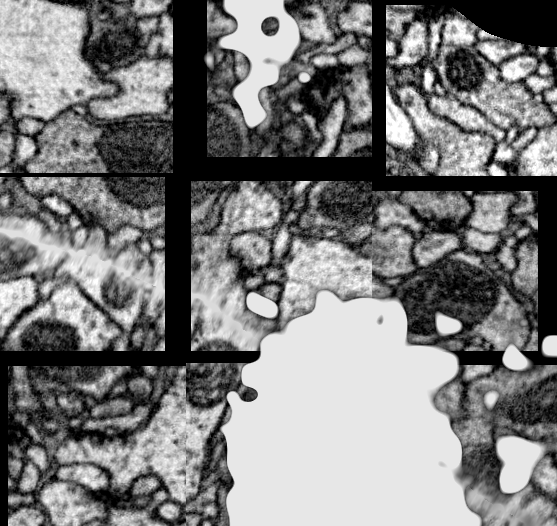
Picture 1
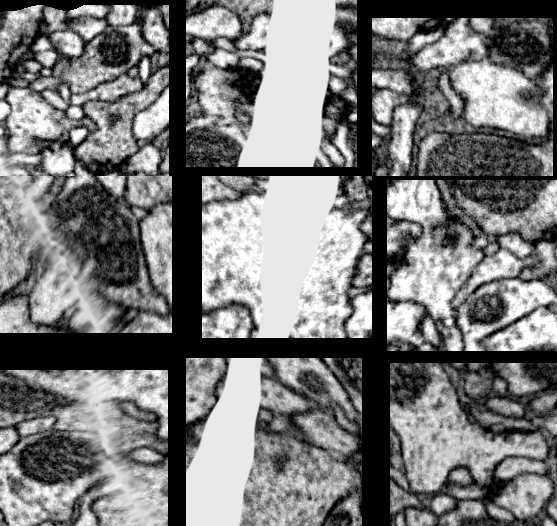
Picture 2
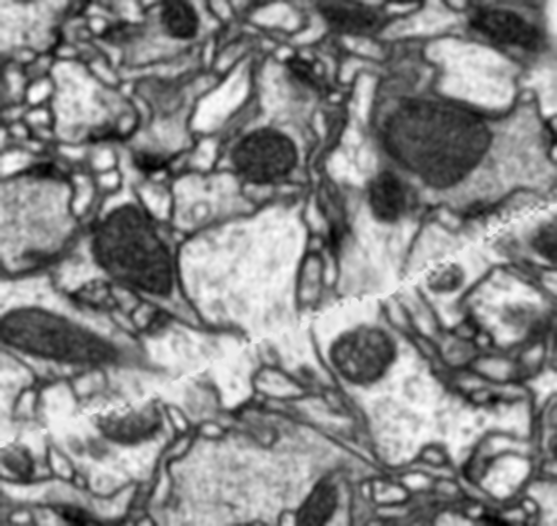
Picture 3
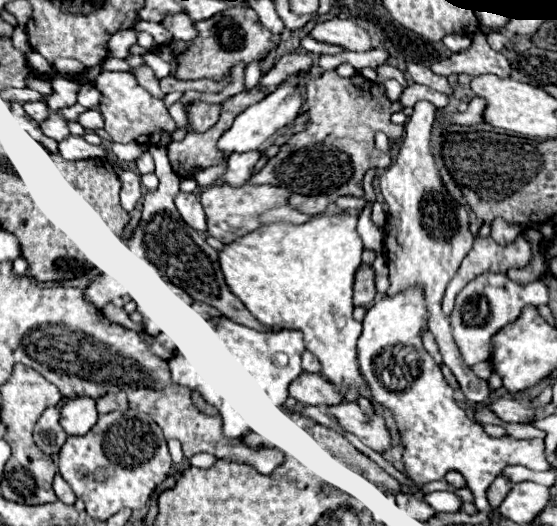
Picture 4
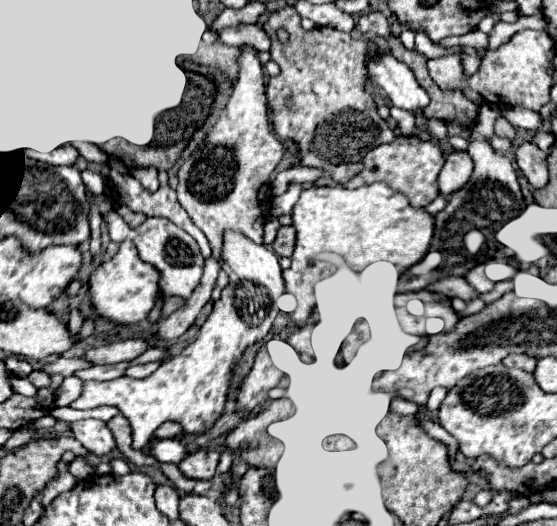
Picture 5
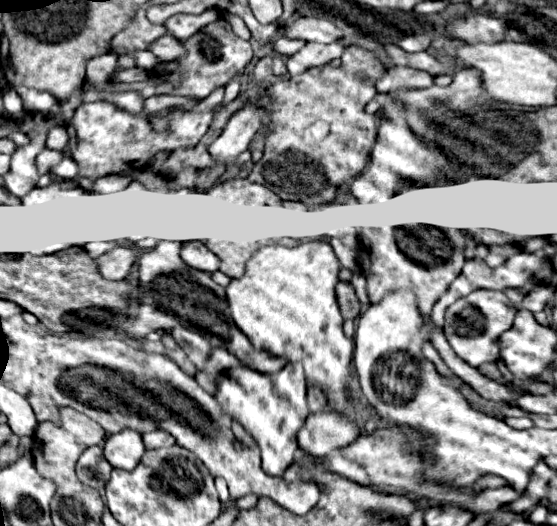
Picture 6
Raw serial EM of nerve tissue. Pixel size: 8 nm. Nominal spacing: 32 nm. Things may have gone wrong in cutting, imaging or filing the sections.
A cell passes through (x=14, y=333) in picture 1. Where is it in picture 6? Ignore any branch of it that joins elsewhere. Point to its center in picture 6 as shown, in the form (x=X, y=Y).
(x=527, y=349)

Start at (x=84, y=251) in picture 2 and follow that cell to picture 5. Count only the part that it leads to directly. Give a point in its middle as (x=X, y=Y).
(x=491, y=218)

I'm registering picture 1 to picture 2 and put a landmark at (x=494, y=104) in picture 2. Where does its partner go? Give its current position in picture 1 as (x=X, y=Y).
(x=135, y=97)

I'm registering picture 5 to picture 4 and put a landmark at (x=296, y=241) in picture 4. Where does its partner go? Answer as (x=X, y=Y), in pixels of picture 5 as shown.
(x=355, y=206)

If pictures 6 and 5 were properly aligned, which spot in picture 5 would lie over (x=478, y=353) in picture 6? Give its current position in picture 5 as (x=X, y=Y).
(x=179, y=285)

